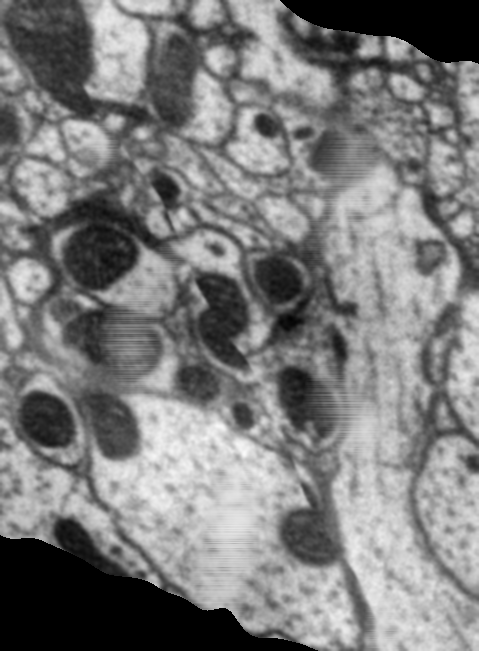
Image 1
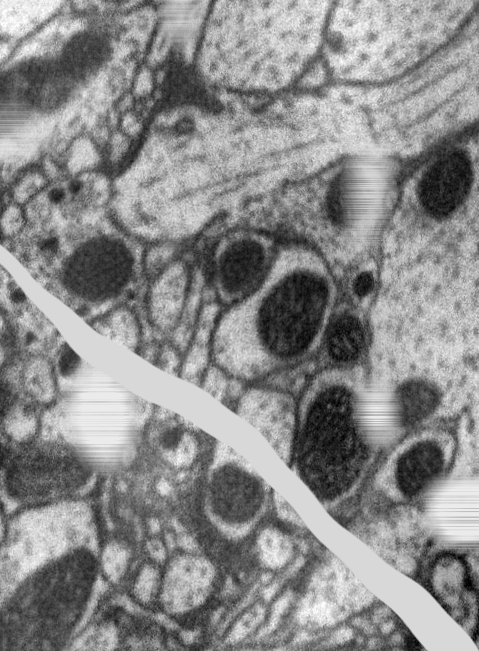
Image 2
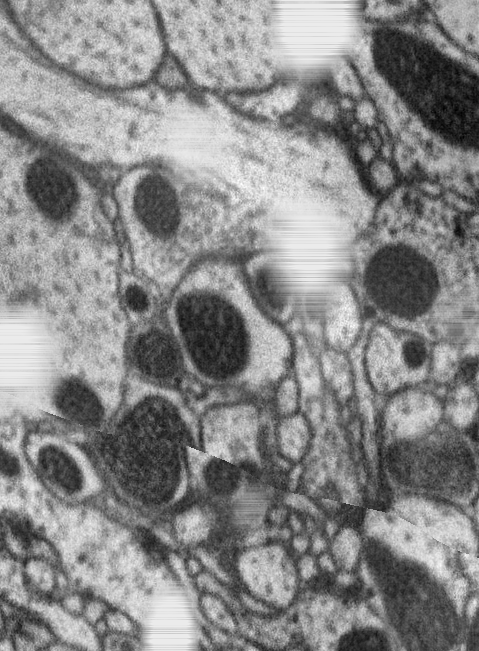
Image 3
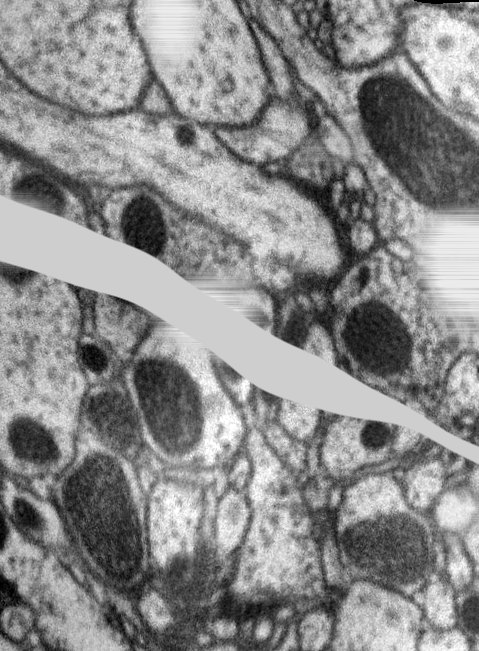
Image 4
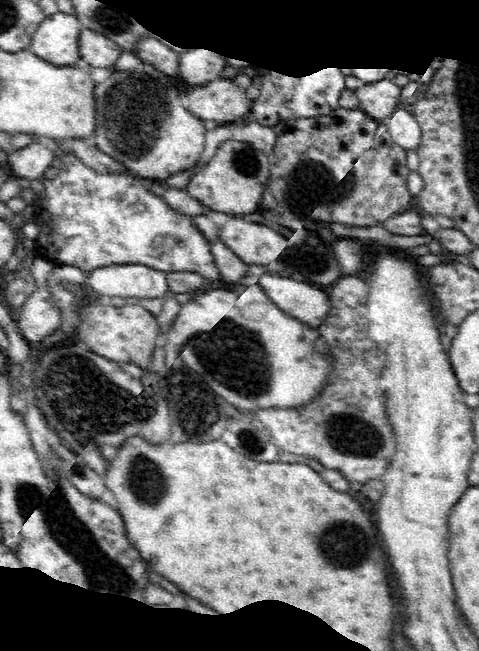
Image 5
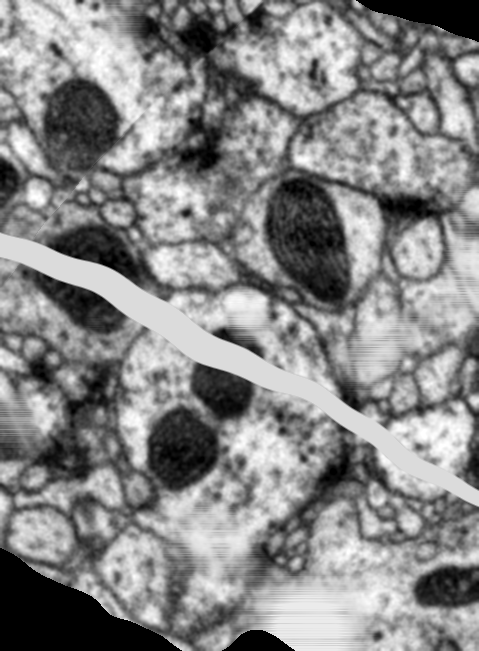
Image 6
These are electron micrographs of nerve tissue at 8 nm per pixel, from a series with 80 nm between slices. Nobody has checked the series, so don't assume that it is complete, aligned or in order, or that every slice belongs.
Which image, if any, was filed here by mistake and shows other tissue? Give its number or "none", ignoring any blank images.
6

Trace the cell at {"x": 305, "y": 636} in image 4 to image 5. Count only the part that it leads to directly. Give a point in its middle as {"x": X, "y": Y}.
{"x": 29, "y": 164}

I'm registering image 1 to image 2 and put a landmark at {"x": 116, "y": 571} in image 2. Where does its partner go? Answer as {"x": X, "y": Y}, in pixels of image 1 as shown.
{"x": 70, "y": 127}

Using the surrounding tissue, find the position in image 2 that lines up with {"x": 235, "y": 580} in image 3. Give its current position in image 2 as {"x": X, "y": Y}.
{"x": 225, "y": 592}

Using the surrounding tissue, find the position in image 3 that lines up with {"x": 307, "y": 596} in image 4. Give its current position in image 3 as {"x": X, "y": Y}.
{"x": 340, "y": 517}

